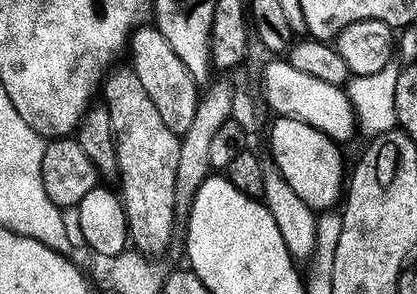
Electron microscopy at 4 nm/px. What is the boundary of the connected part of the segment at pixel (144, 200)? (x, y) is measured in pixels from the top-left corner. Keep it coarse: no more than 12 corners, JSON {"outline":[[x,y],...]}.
{"outline":[[141,78],[101,84],[126,231],[152,258],[171,244],[180,137]]}

